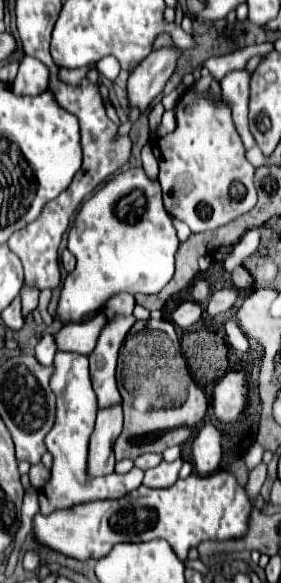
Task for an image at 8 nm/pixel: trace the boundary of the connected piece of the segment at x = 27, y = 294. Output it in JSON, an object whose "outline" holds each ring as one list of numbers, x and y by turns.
{"outline":[[26,287,26,289,22,289,22,315,24,315,24,319,38,307,38,295,40,295,40,291,36,289,36,287]]}

